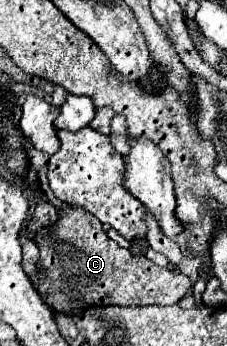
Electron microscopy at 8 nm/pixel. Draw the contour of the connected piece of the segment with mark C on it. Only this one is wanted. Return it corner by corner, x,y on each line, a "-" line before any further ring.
63,204
55,224
37,228
35,244
39,248
39,262
37,262
37,274
31,278
31,282
35,284
43,302
59,314
81,314
81,312
85,312
85,308
91,308
91,306
175,304
191,288
191,280
185,274
173,272
169,268
161,268
161,266
153,264
149,258
135,256
127,248
121,248
117,242
113,242
105,234
105,230
101,228
101,222
81,206

